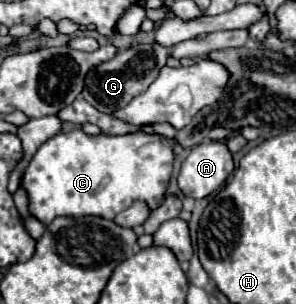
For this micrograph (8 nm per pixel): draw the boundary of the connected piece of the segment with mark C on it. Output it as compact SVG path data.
M82 129L58 133L48 139L32 157L22 177L28 193L28 211L40 223L50 225L56 217L98 215L114 219L134 201L144 201L156 209L164 201L164 193L172 173L176 139L136 131L130 135L86 135Z

